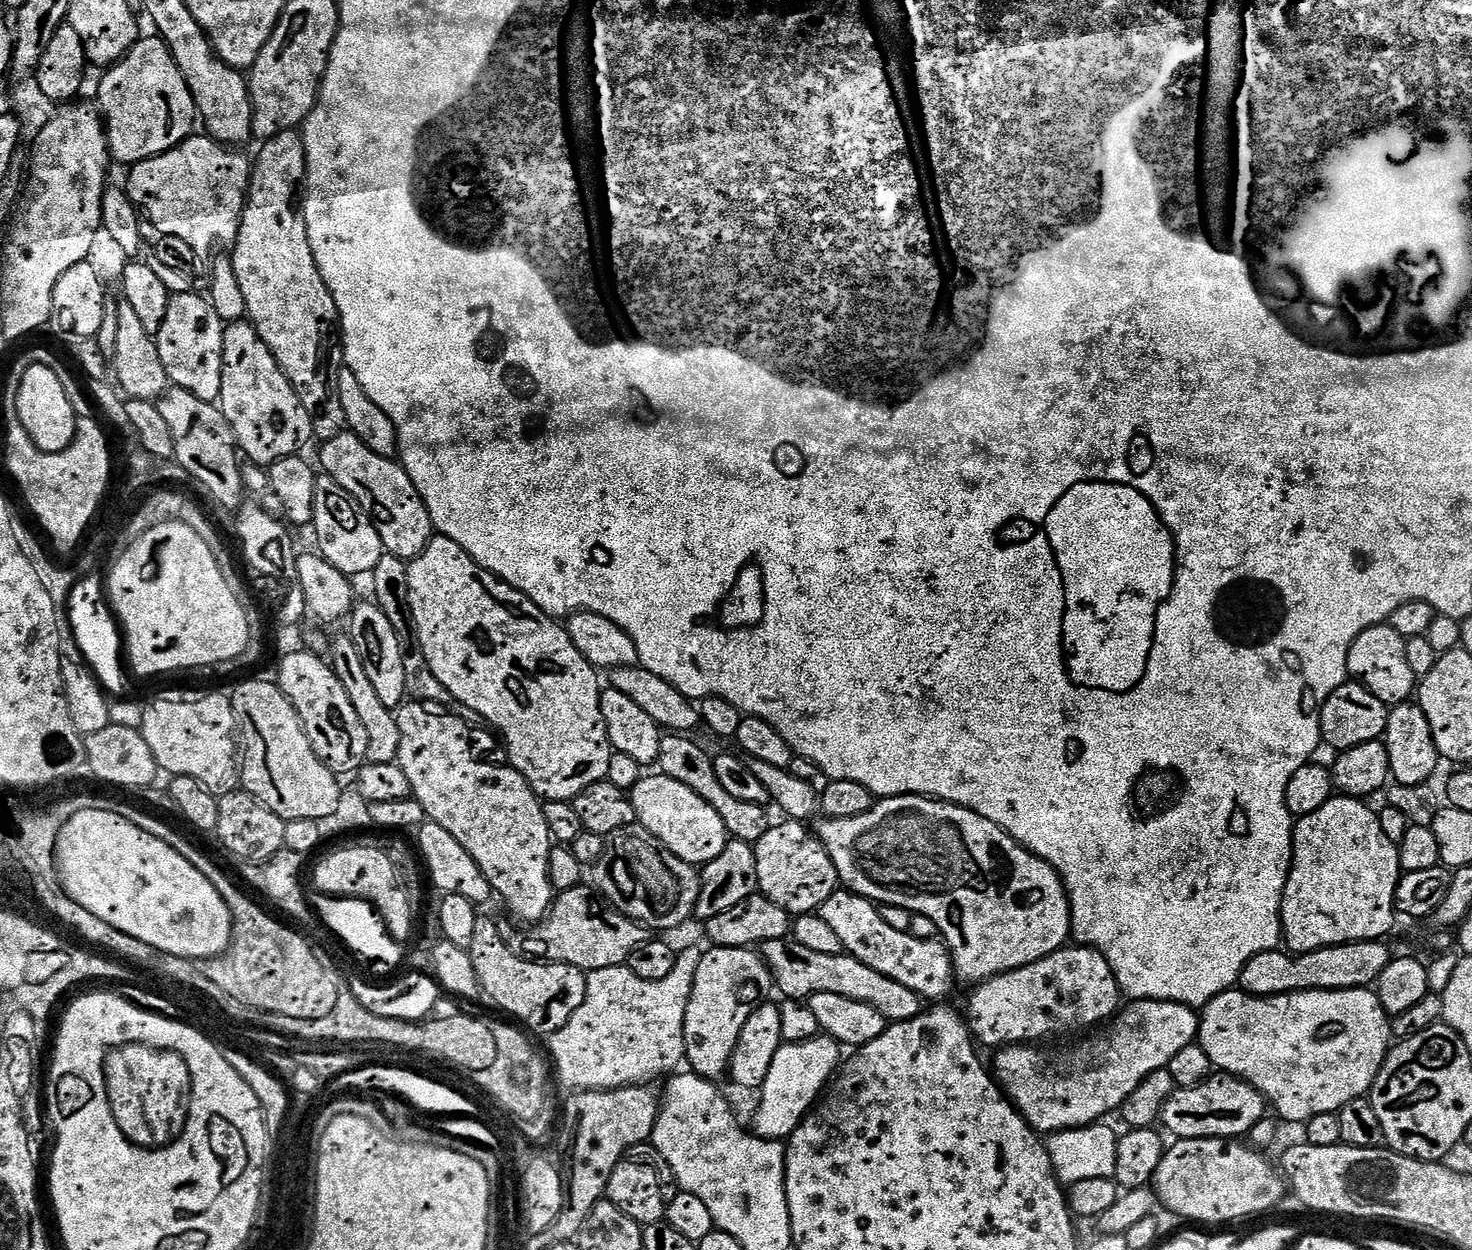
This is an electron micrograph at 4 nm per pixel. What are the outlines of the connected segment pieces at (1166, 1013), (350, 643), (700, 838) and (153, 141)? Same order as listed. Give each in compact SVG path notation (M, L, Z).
M1134 1000L1123 1005L1111 1021L1099 1030L1093 1031L1089 1040L1076 1044L1073 1048L1060 1048L1057 1052L1047 1052L1044 1046L1031 1043L1009 1044L997 1051L994 1076L1005 1096L1024 1116L1027 1124L1038 1134L1051 1134L1085 1128L1088 1124L1103 1121L1104 1116L1119 1113L1126 1098L1138 1090L1142 1078L1167 1068L1170 1058L1178 1050L1186 1050L1198 1036L1200 1018L1196 1008L1187 1008L1178 1002L1165 1000Z
M344 634L337 640L333 639L330 644L330 663L336 672L338 682L342 682L342 687L350 697L350 702L354 705L354 710L358 714L358 719L362 721L362 726L366 726L368 735L368 745L366 754L367 763L370 764L395 764L400 759L400 747L402 746L402 734L398 730L396 712L378 699L378 693L374 691L374 686L370 678L366 675L366 666L362 666L362 654L358 654L358 646L351 635Z
M663 774L655 775L645 775L630 789L637 821L687 864L703 866L718 858L730 839L718 810L694 794L690 786L682 786L682 782Z
M151 35L137 39L136 45L119 62L111 65L105 71L108 73L100 80L98 108L106 125L108 150L115 163L117 160L125 166L137 164L166 150L177 148L183 140L193 135L192 123L197 123L198 120L196 99L186 86L186 78L182 78L182 70L178 70L178 62L174 62L174 54L170 54L168 44L159 35Z

